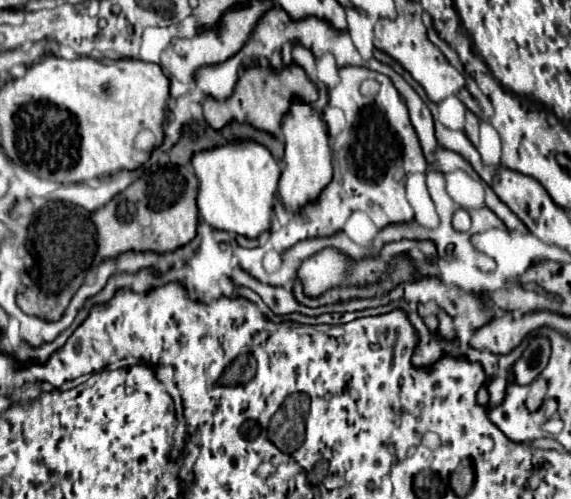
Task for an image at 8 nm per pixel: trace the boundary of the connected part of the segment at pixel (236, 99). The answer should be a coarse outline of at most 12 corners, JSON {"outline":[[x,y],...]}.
{"outline":[[257,66],[239,76],[227,100],[207,98],[215,130],[237,122],[279,136],[299,98],[313,104],[317,86],[303,68]]}

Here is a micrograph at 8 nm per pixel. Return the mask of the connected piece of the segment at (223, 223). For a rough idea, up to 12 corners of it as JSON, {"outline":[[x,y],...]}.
{"outline":[[257,142],[197,152],[199,214],[245,238],[273,228],[281,168]]}

